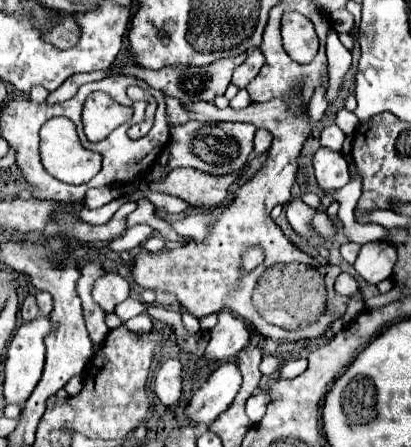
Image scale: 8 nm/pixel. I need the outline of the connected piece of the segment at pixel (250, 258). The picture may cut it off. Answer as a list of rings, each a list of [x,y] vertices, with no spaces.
[[[249,248],[249,250],[243,254],[243,266],[245,266],[245,270],[253,270],[261,260],[263,260],[261,248]]]

